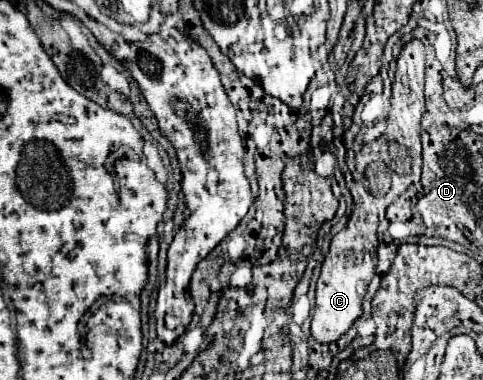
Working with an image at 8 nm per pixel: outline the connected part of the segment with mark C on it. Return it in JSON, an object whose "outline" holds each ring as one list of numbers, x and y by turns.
{"outline":[[413,38,407,42,397,58,397,72,395,72,395,82,393,82,393,98,391,98,391,118,389,118,389,132,383,134,381,138,363,144,361,150,355,156,355,172,353,172,353,186,349,188,353,194,353,212,349,218,349,226,341,230,339,234,333,236,329,254,325,256,321,276,317,280,317,296,315,296,315,310,311,318,311,334,319,344,331,344,339,340,351,324,363,314,361,312,361,300,367,292,367,286,371,278,375,276,377,268,377,224,381,216,385,216,385,208,401,196,413,182,419,182,421,178,421,116,425,108,425,98,423,98,423,72,425,72,425,46,421,40]]}

